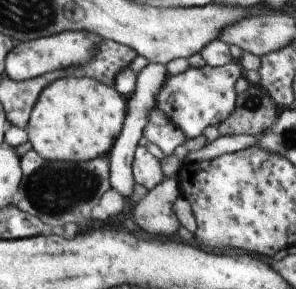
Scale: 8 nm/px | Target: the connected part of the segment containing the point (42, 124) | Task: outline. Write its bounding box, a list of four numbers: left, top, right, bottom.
[25,77,127,162]

